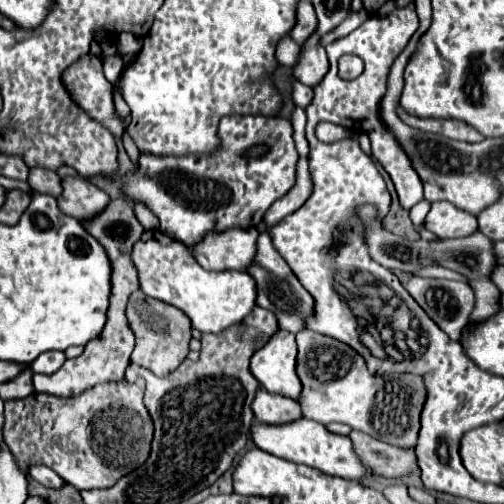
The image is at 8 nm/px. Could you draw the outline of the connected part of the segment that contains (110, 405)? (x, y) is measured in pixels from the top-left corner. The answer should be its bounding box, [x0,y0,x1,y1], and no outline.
[2,380,154,490]

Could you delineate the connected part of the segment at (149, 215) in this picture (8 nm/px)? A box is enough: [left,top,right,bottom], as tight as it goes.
[134,203,159,230]

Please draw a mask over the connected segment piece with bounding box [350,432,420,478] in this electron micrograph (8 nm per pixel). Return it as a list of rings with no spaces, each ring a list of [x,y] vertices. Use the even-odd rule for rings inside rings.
[[[350,432],[350,438],[354,440],[354,450],[362,456],[362,462],[368,464],[378,476],[402,478],[420,470],[414,448],[404,450],[364,432]]]

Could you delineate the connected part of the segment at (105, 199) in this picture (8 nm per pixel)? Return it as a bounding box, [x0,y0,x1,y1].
[58,176,110,220]

